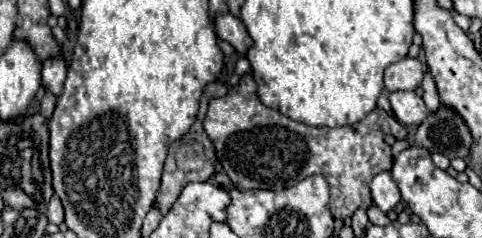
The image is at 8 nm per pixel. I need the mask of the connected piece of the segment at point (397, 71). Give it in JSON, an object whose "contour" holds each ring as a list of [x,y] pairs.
{"contour":[[[404,57],[398,63],[392,63],[384,71],[384,87],[392,91],[414,91],[422,83],[422,63],[412,57]]]}

